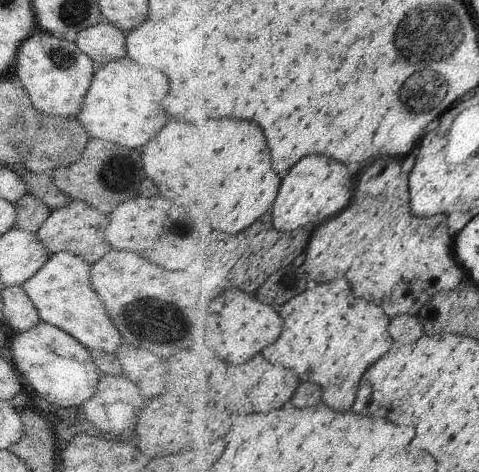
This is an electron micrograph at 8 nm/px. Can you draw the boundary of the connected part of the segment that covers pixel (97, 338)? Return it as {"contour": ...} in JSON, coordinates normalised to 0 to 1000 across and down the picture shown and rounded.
{"contour":[[[140,532],[121,534],[104,540],[98,555],[81,570],[81,576],[71,581],[69,589],[61,589],[52,602],[46,602],[46,608],[52,623],[77,653],[86,680],[119,691],[119,695],[144,706],[186,744],[203,739],[215,746],[240,748],[259,725],[259,716],[232,682],[232,674],[223,669],[203,621],[190,610],[188,572],[190,561],[167,542],[157,542],[150,534]]]}

